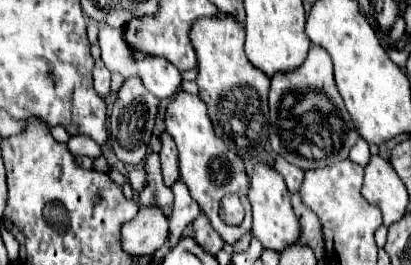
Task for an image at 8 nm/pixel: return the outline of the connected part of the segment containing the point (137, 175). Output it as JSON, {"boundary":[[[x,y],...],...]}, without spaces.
{"boundary":[[[134,168],[134,170],[130,170],[130,174],[128,174],[128,182],[130,182],[130,186],[138,192],[138,190],[142,190],[146,184],[148,178],[146,178],[146,172],[144,172],[144,168]]]}

